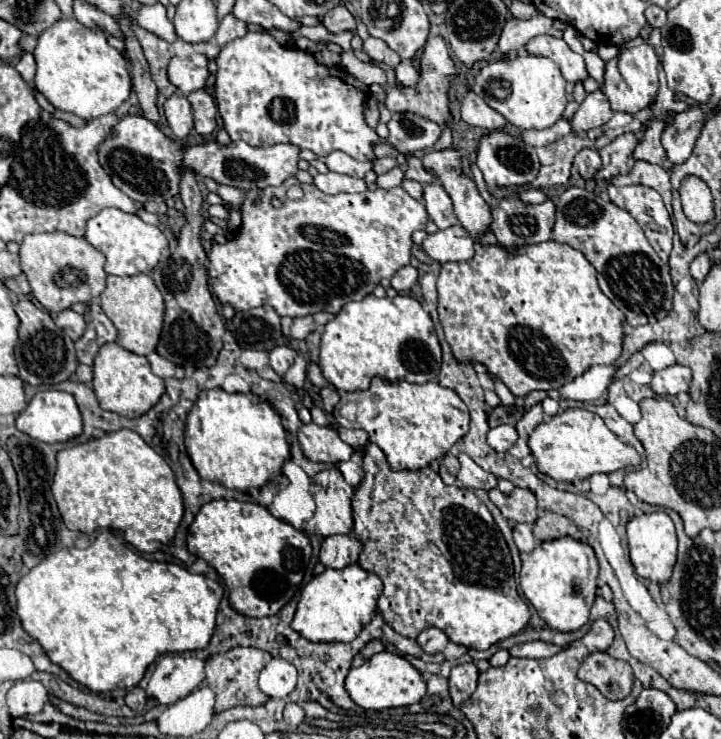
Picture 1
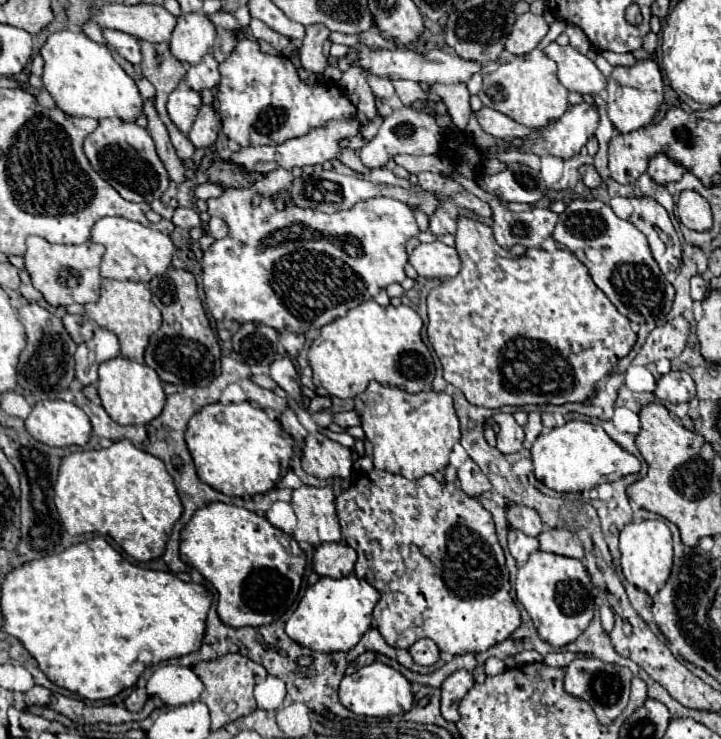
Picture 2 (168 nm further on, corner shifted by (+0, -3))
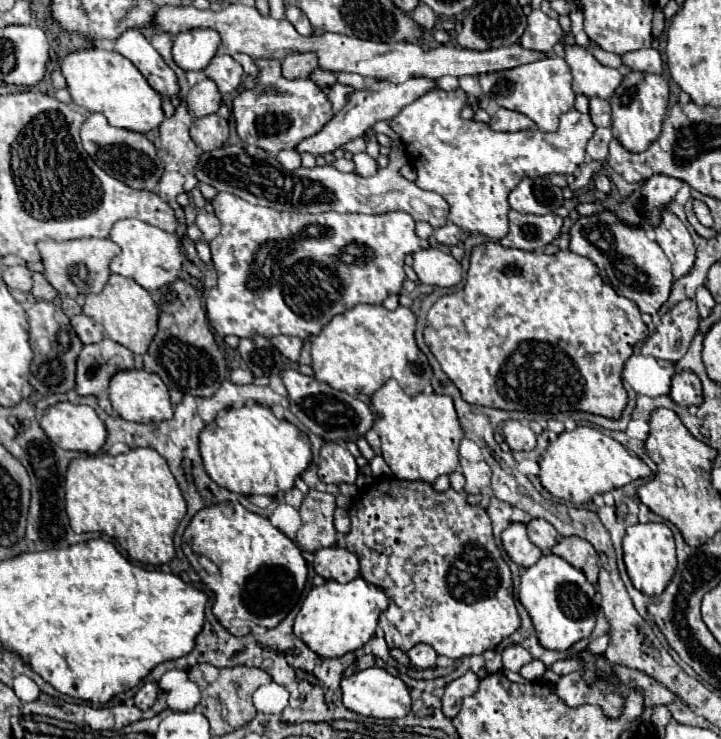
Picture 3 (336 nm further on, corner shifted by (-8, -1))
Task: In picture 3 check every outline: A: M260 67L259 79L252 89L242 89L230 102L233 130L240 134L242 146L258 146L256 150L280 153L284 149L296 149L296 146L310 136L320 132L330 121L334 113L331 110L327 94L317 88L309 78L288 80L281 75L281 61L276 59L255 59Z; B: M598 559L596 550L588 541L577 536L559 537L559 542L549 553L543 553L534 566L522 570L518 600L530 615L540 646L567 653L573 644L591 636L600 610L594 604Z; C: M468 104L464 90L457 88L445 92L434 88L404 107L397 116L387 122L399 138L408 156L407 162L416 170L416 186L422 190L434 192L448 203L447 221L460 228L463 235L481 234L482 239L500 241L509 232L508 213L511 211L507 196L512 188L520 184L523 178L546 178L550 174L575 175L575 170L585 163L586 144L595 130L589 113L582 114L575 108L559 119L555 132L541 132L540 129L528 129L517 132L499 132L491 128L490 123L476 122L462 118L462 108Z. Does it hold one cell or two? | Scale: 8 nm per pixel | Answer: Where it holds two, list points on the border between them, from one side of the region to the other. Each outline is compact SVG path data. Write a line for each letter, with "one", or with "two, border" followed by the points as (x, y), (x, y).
A: one
B: two, border (549, 552), (559, 555), (579, 569), (585, 578), (595, 586)
C: one

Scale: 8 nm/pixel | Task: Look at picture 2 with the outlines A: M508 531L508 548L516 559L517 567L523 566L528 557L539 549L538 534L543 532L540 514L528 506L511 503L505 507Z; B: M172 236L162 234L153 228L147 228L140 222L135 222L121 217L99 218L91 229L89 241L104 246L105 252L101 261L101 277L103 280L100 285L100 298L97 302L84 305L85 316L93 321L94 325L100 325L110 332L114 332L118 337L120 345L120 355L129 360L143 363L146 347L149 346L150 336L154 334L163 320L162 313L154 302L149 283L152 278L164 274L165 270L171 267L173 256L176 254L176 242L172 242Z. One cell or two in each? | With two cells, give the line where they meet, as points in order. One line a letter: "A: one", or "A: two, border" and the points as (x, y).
A: two, border (509, 527), (521, 529), (525, 533), (536, 537)
B: two, border (103, 278), (108, 277), (118, 280), (134, 279), (147, 284)

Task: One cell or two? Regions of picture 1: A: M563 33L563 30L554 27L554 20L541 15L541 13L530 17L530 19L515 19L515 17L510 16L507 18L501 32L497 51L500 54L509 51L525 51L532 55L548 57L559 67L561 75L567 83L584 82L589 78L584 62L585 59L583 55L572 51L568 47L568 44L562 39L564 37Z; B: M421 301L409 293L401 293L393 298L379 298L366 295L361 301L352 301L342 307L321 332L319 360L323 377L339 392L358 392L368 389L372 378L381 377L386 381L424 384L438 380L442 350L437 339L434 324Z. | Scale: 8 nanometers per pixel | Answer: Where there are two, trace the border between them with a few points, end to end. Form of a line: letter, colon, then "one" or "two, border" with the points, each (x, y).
A: two, border (561, 38), (549, 34), (538, 34), (524, 46), (524, 50)
B: one

